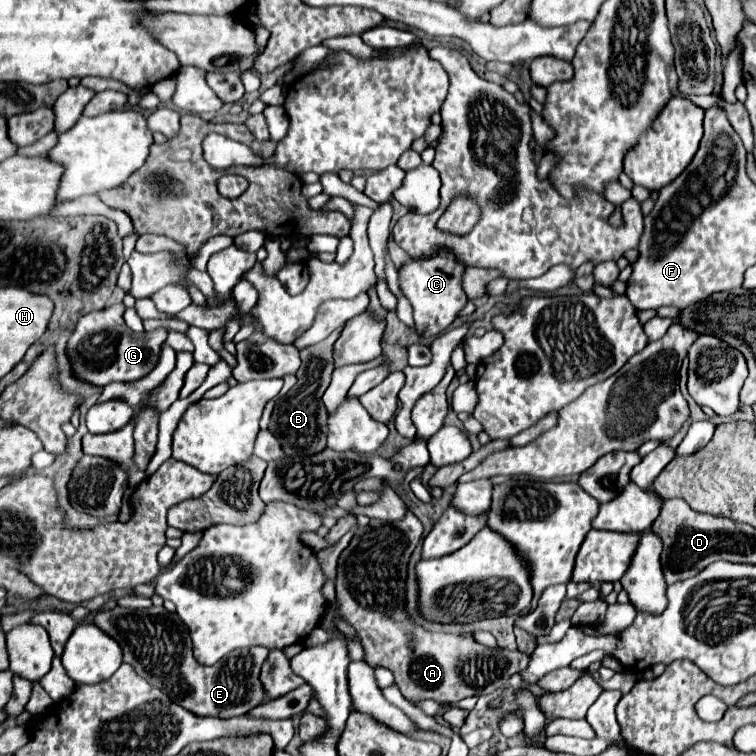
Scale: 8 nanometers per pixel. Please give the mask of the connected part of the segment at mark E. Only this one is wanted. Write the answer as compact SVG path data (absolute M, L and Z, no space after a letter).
M115 606L113 610L97 614L95 624L99 624L111 638L121 644L123 660L131 662L131 666L141 678L145 678L151 686L165 690L169 698L177 700L179 706L187 708L189 712L195 712L197 716L233 718L243 716L253 708L249 716L265 720L283 720L291 718L293 714L301 714L313 698L311 688L303 684L295 688L295 692L287 692L281 698L263 702L267 696L259 684L259 668L269 654L269 650L263 646L233 650L213 666L197 664L187 626L175 612L167 612L163 606L151 606L147 610L127 610Z

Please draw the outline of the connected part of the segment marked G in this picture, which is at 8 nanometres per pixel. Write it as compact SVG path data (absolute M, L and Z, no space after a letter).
M113 304L103 310L89 312L79 320L73 336L69 338L69 356L75 366L75 372L79 378L93 382L97 386L105 386L109 382L131 382L139 380L151 368L155 368L159 360L159 350L161 344L167 338L167 330L157 328L153 332L133 332L123 320L125 306L123 304Z

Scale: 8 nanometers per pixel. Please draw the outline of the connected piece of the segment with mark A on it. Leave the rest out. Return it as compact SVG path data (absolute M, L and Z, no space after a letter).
M407 510L401 520L395 522L383 522L383 520L371 520L369 526L357 528L355 536L351 538L349 546L341 552L339 556L339 566L337 566L337 580L335 580L335 590L337 590L337 608L339 616L355 628L355 632L361 638L361 644L367 654L367 662L371 666L381 664L389 668L395 676L395 682L403 696L407 700L423 700L431 698L437 702L459 702L461 698L467 696L481 696L481 694L491 694L497 688L501 688L509 676L515 672L527 670L531 656L519 650L507 650L507 648L485 648L475 640L467 640L455 634L437 634L437 632L425 632L417 626L411 624L403 610L405 602L405 576L407 576L407 564L409 556L419 544L419 538L423 534L423 526L419 518Z

